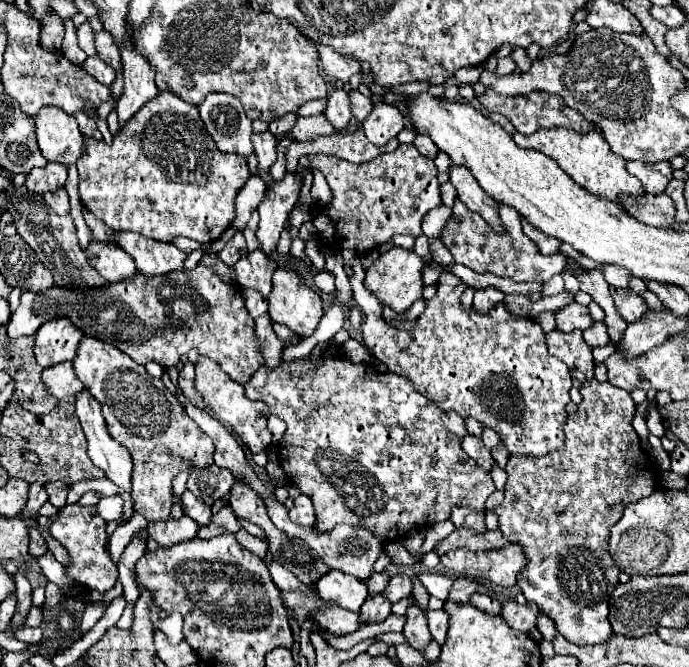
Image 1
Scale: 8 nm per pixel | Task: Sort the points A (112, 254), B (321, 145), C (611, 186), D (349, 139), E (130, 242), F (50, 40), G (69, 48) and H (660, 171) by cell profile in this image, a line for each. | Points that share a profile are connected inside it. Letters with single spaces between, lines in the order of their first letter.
A
B D
C
E
F
G
H

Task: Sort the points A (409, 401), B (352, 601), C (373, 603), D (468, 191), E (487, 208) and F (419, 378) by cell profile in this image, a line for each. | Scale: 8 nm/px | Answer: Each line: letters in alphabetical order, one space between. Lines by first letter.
A
B
C
D E
F

